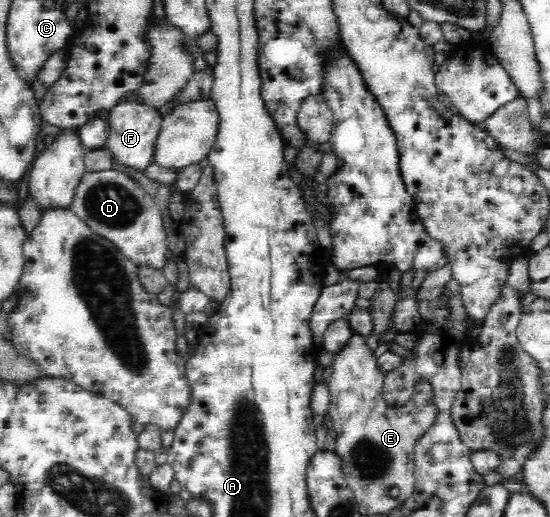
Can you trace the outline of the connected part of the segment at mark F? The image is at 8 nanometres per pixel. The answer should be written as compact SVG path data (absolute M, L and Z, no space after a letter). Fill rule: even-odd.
M132 94L121 99L115 108L109 110L107 123L110 133L103 148L109 151L112 159L117 159L125 167L145 171L154 162L155 141L161 130L162 118L159 116L158 108L141 105Z

